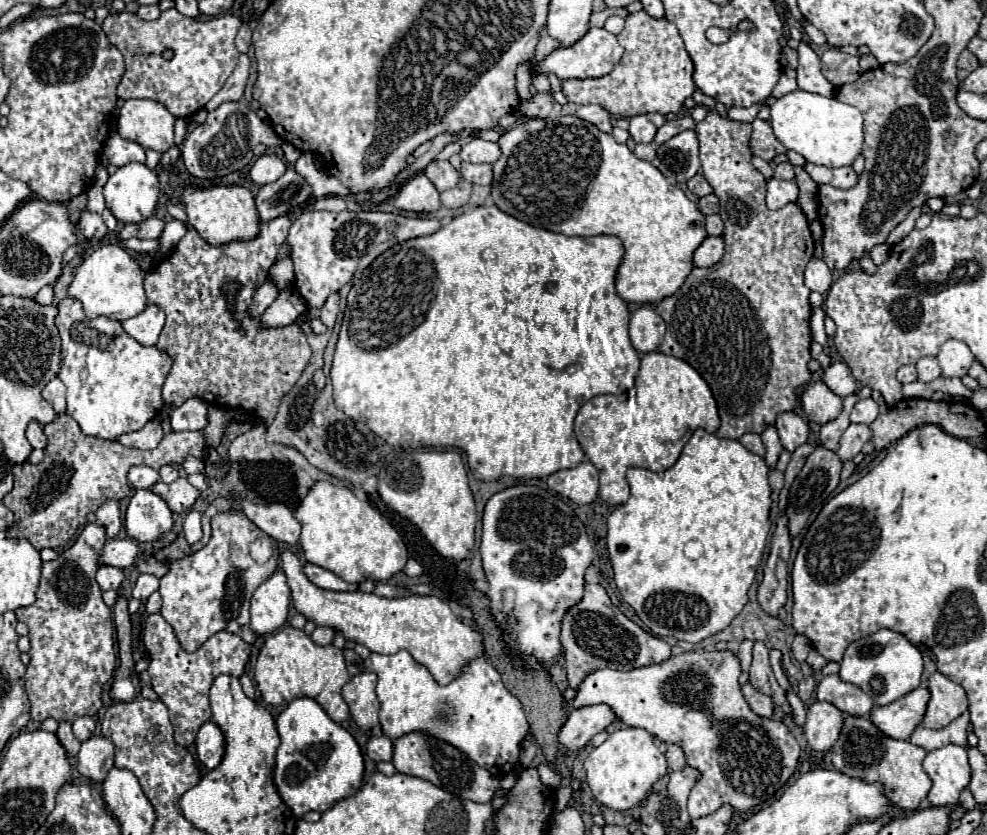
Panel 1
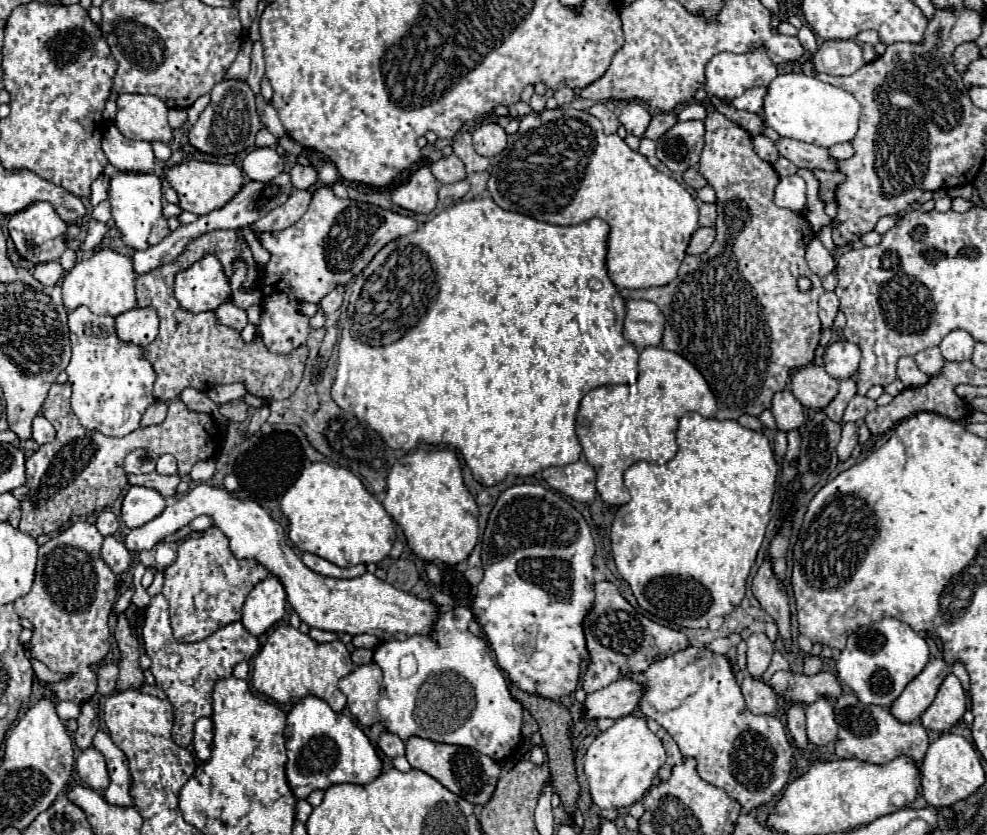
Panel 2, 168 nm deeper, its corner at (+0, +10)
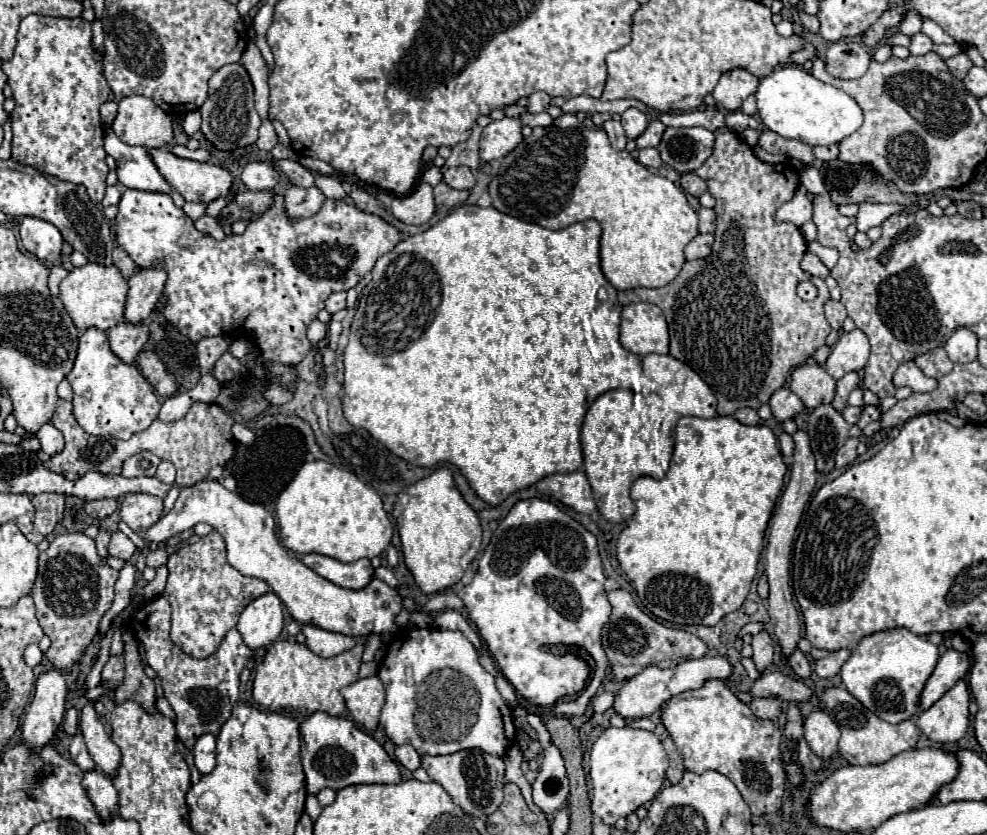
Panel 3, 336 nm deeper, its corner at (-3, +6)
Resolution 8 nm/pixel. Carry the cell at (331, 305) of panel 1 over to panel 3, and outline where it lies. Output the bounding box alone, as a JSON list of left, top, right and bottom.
[326,291,346,315]

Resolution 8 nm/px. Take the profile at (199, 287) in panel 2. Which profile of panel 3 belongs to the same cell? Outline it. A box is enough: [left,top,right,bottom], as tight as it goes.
[116,189,402,365]

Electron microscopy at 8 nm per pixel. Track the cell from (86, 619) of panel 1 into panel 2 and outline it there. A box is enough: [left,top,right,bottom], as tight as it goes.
[15,521,117,701]

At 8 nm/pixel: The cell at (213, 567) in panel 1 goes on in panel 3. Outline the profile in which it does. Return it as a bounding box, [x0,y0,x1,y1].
[162,531,270,659]

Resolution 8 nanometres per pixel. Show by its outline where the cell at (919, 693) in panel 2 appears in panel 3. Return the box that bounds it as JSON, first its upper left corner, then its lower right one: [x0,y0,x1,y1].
[918,649,970,711]

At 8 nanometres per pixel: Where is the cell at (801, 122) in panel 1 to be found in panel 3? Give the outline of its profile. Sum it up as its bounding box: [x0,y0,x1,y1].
[756,65,864,147]

